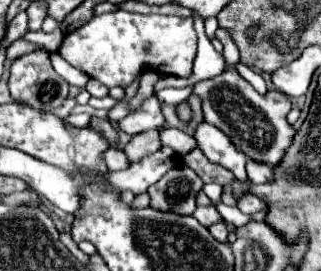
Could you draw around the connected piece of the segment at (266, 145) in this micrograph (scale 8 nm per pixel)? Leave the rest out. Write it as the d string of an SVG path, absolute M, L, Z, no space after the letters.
M218 29L216 39L224 43L222 55L226 59L226 71L218 77L196 83L192 93L202 99L204 119L216 125L220 131L224 131L232 139L236 149L240 147L246 157L270 163L274 167L282 159L284 149L290 145L290 137L294 137L296 133L286 121L286 113L290 111L290 99L278 91L268 91L266 95L256 93L254 87L248 81L244 81L240 73L234 69L240 61L240 55L234 41L230 41L230 35L224 29Z

